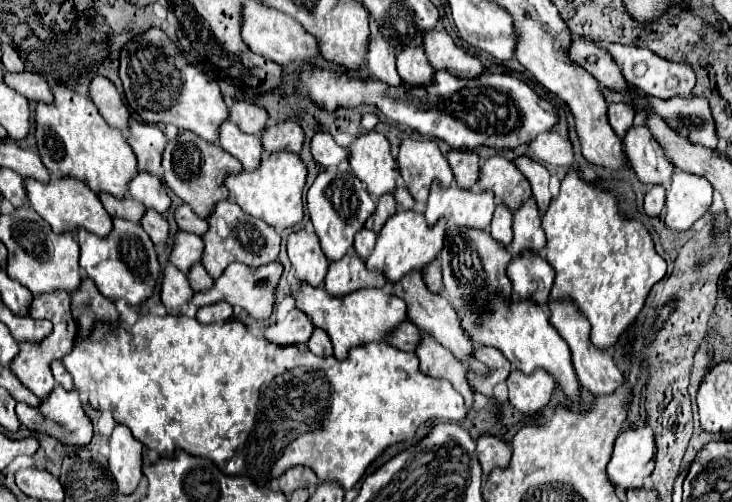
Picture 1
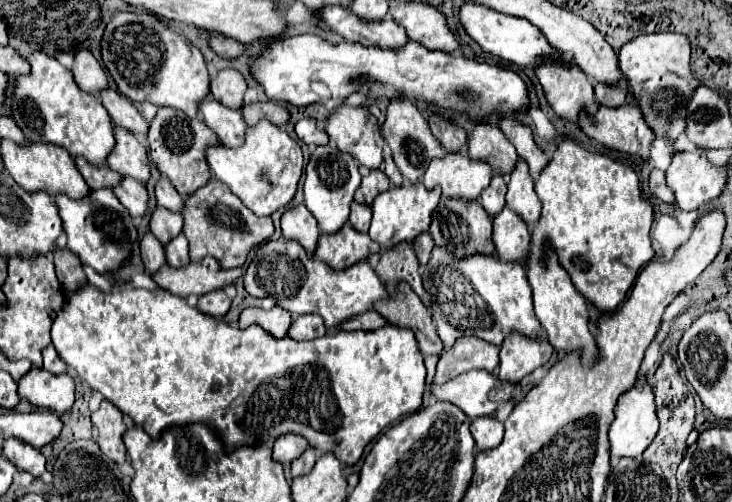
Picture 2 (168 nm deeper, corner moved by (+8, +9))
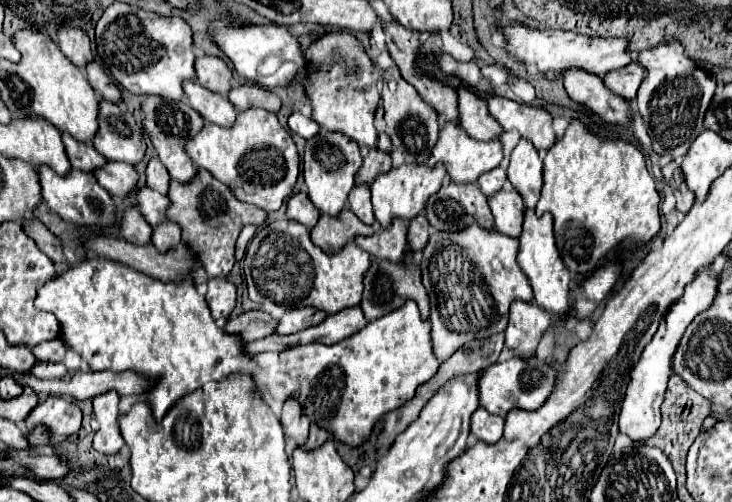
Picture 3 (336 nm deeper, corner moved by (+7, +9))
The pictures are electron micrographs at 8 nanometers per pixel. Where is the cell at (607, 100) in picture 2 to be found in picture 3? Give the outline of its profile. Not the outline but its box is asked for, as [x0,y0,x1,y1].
[603,62,645,100]

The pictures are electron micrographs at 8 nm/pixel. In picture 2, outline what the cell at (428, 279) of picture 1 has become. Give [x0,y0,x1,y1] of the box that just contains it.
[412,232,434,268]

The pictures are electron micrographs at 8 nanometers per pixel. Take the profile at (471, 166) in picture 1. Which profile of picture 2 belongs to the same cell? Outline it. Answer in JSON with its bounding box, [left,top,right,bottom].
[428,116,468,154]

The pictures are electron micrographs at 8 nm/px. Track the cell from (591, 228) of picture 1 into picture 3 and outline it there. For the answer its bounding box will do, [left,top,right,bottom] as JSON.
[537,118,659,274]

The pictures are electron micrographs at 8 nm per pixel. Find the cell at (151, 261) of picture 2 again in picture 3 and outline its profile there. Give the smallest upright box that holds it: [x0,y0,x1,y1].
[121,206,151,242]

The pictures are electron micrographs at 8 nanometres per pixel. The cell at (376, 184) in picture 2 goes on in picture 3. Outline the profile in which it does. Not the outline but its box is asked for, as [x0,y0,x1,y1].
[355,150,391,184]

